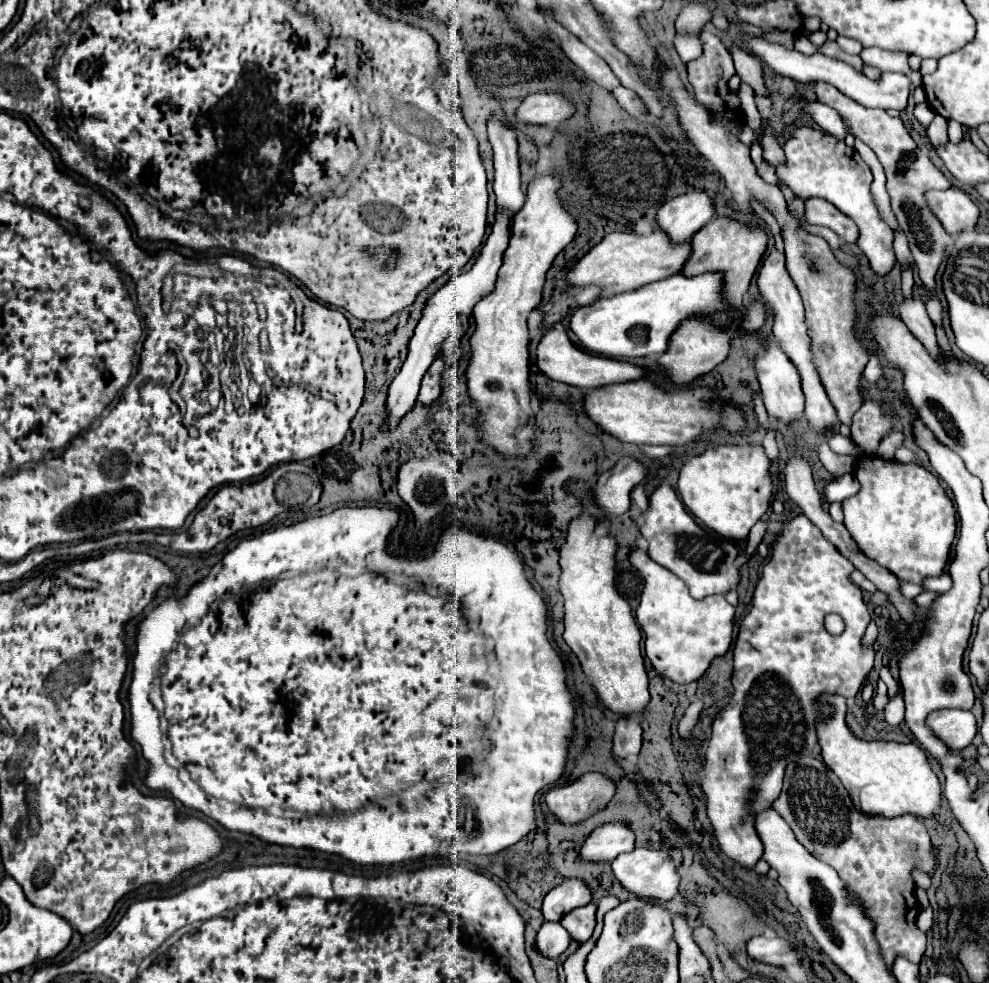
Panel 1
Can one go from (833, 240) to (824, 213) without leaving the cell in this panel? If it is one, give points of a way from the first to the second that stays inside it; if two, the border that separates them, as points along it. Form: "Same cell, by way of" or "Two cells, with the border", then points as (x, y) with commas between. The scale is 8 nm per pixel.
Two cells, with the border (807, 222), (812, 225), (818, 225), (831, 229), (832, 231), (834, 231), (834, 233), (837, 233), (840, 236), (843, 243)

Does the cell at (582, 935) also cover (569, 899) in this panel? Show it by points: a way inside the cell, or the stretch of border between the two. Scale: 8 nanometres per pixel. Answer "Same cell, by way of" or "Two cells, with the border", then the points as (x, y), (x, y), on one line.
Two cells, with the border (560, 922), (565, 914), (570, 913), (570, 911), (573, 911), (578, 907), (583, 907), (584, 905), (588, 905), (588, 903), (593, 902)

